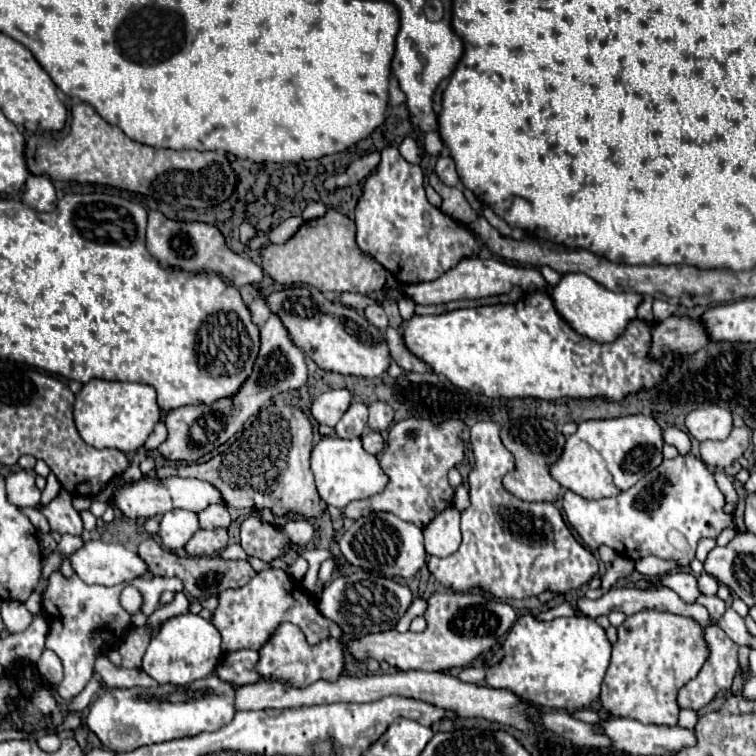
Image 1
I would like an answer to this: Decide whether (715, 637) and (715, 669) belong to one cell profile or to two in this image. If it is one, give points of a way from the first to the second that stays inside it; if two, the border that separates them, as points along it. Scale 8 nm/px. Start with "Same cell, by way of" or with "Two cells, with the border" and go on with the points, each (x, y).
Same cell, by way of (715, 653)

